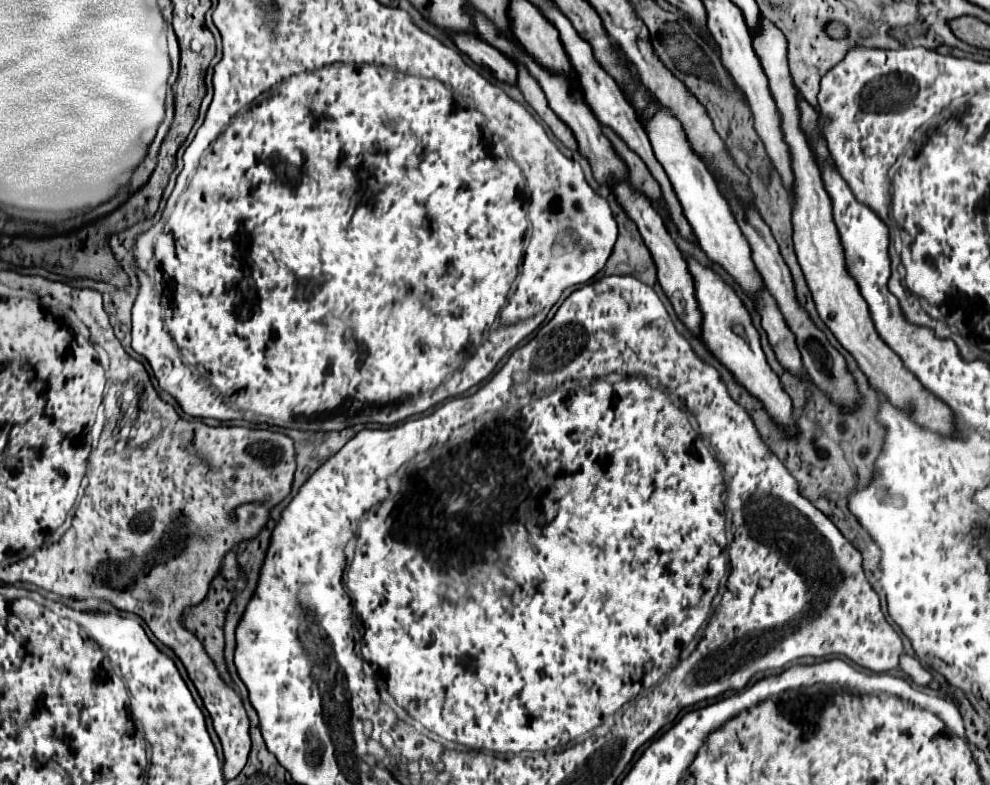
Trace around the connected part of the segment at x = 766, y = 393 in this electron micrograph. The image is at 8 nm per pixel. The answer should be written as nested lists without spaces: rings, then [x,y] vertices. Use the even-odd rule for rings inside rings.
[[[687,257],[687,267],[689,267],[689,273],[695,281],[695,297],[697,297],[697,303],[699,303],[699,311],[703,315],[701,341],[735,375],[735,379],[749,393],[753,393],[755,397],[759,397],[763,401],[765,409],[771,413],[771,417],[775,417],[777,425],[785,427],[785,431],[793,435],[795,433],[795,429],[793,429],[795,423],[791,419],[791,399],[783,391],[783,387],[779,383],[779,377],[771,371],[771,367],[765,361],[765,353],[761,349],[761,339],[759,339],[757,329],[751,323],[751,315],[749,315],[747,307],[743,305],[743,301],[739,299],[735,289],[731,285],[727,285],[719,273],[715,273],[707,265],[701,265],[693,257]],[[733,321],[739,321],[745,327],[745,333],[747,333],[745,339],[733,333],[733,329],[731,329]]]

